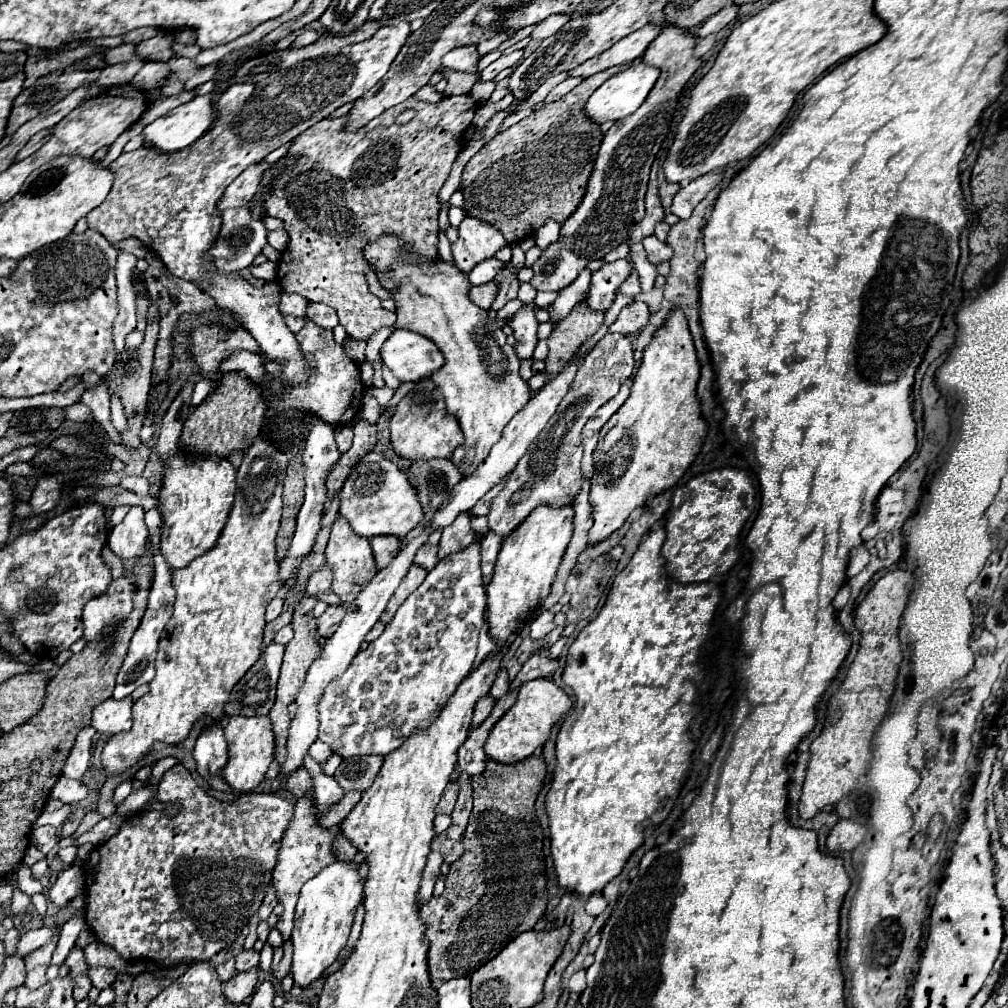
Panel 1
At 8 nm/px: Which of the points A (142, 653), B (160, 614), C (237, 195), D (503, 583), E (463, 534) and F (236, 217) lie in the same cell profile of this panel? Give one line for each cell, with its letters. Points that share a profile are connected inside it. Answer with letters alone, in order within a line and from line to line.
A B
C
D
E
F

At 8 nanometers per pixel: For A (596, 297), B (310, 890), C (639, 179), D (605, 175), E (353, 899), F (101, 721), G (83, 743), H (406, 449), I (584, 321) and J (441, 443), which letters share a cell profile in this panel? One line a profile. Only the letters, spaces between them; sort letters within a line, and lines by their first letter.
A
B E
C D
F
G
H J
I

